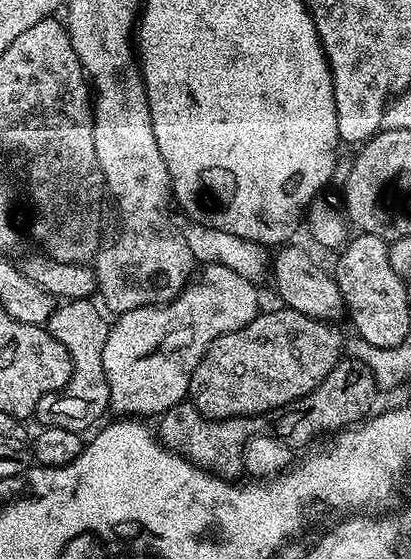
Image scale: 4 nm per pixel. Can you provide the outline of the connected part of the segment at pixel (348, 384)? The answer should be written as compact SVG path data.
M343 359L338 362L335 369L328 371L320 387L316 387L308 396L294 402L287 412L291 413L279 419L277 436L289 438L295 446L298 446L316 440L321 433L333 435L343 429L357 426L371 412L369 409L374 405L374 393L376 394L374 376L365 363L357 359Z

